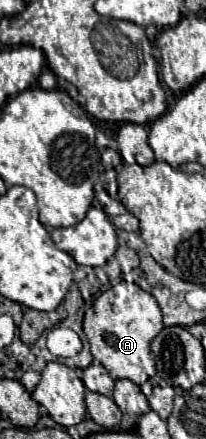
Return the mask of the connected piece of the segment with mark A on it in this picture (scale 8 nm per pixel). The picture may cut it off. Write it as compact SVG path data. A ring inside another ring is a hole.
M120 281L104 291L84 315L84 333L90 341L90 351L102 363L112 379L130 379L136 385L146 383L154 373L154 357L150 341L162 331L162 313L156 299L142 291L136 283Z

